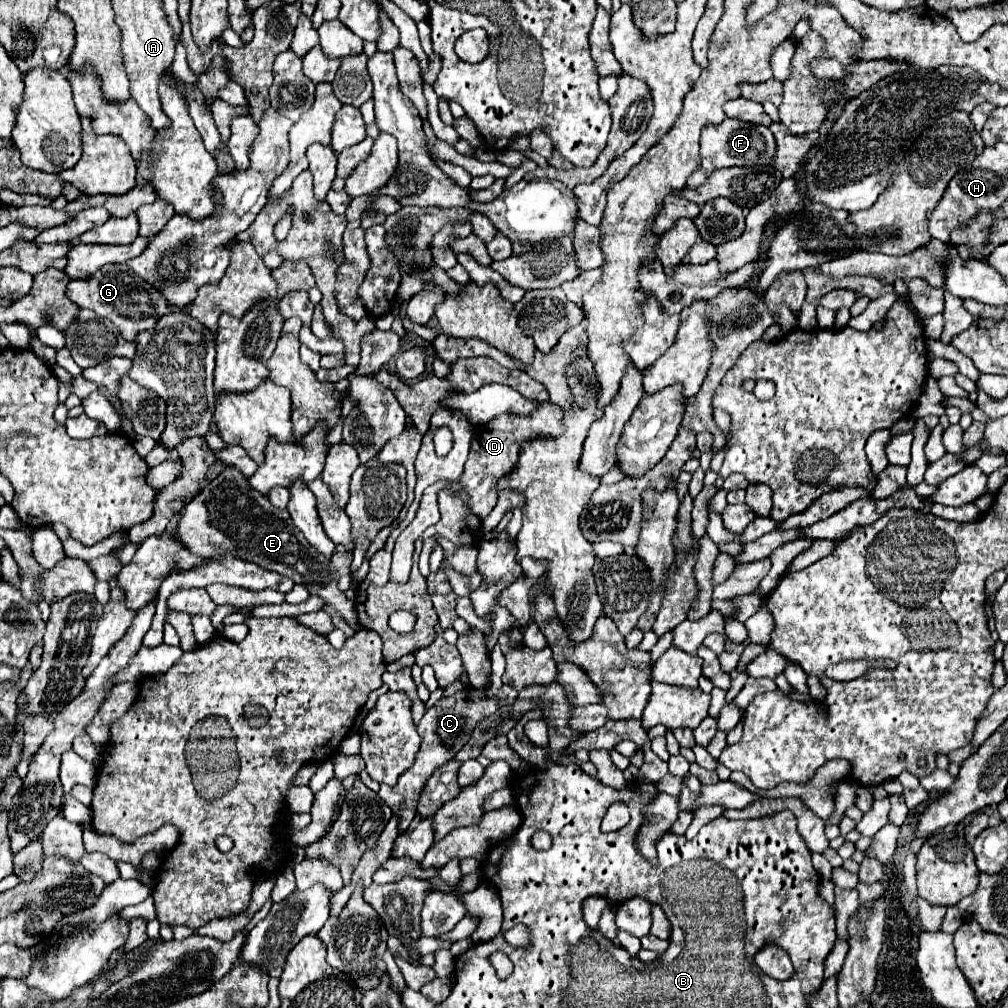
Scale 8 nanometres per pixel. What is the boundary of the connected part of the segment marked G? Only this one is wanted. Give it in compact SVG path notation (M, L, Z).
M126 263L122 265L104 265L98 273L92 273L88 279L72 279L66 285L66 297L82 309L94 311L98 317L110 319L120 335L128 341L134 341L140 331L146 331L158 323L158 319L170 313L162 293L152 289L144 279L140 279Z

